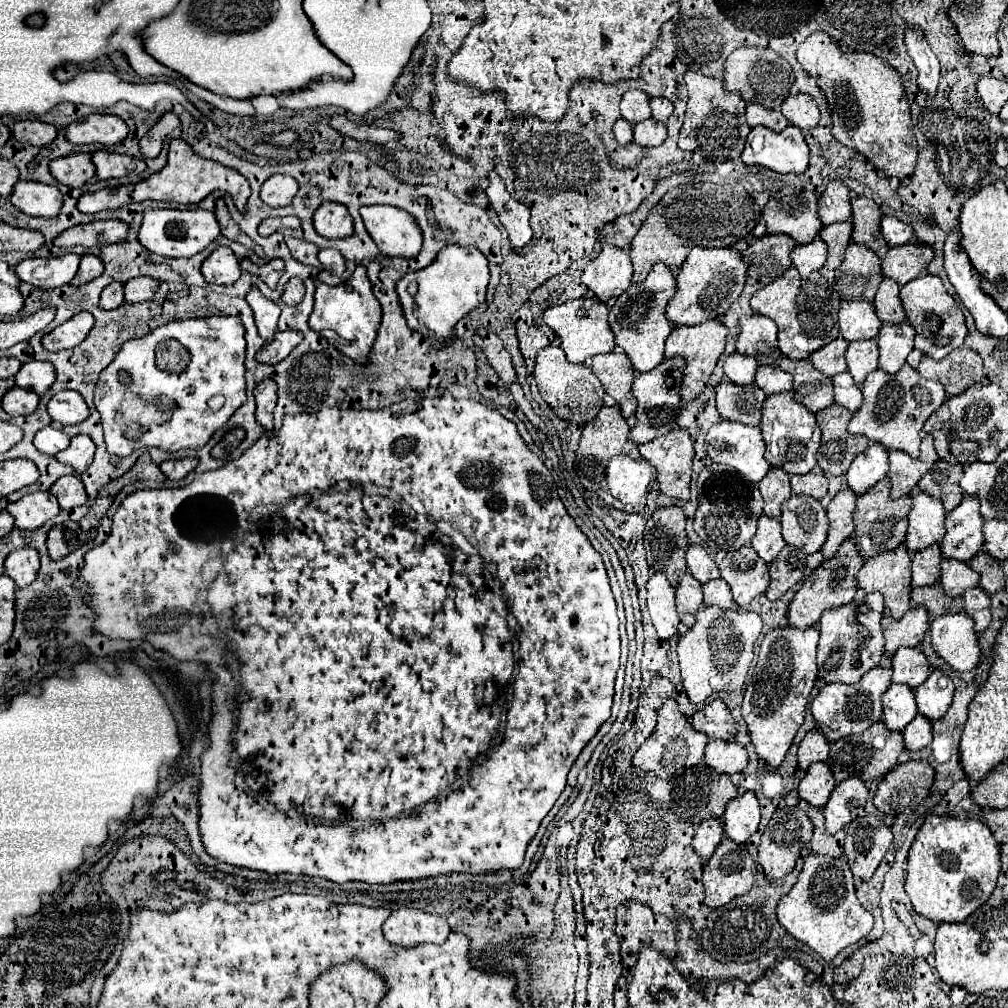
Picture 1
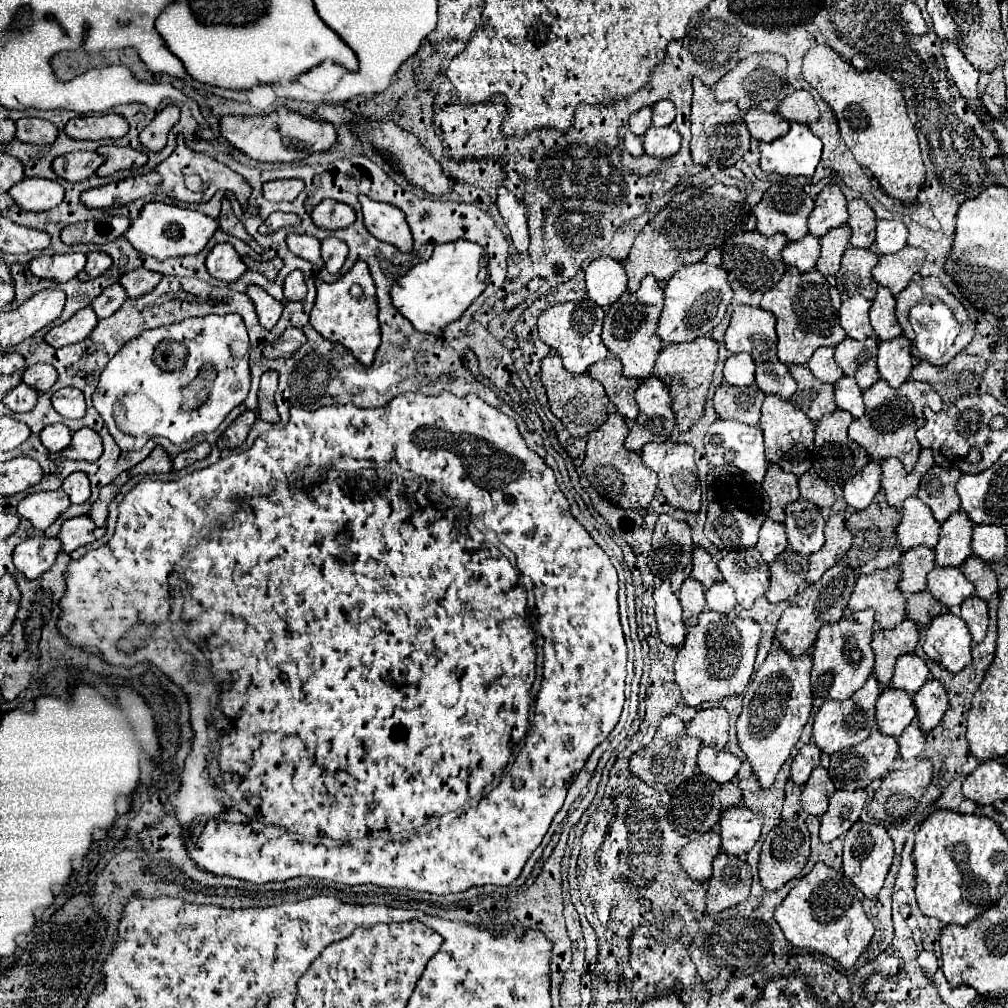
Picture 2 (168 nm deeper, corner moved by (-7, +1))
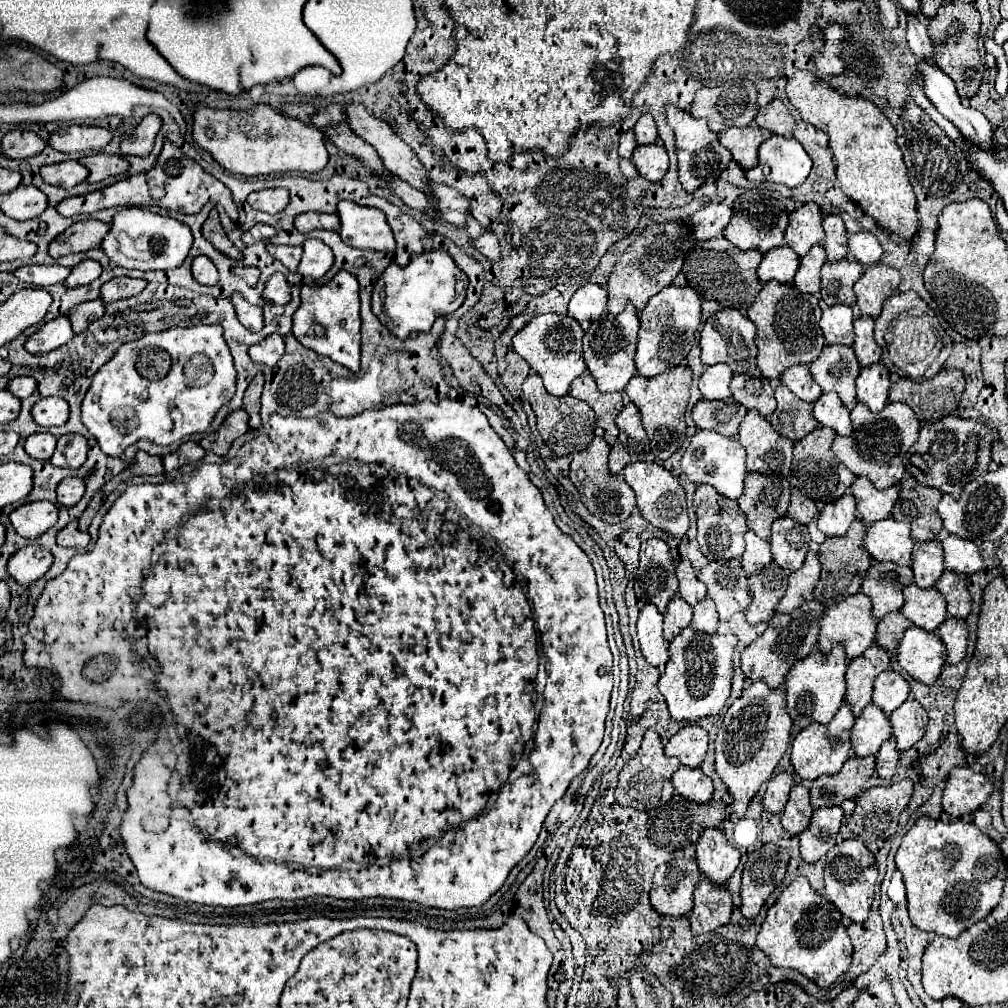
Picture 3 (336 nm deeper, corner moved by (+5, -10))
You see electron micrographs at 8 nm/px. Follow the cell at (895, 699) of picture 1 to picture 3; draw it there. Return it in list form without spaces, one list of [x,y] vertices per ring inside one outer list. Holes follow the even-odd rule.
[[[868,704],[856,718],[856,724],[852,726],[850,744],[854,754],[858,758],[876,754],[882,742],[886,742],[892,736],[890,728],[892,726],[888,726],[888,716],[884,716],[884,712],[878,706]]]

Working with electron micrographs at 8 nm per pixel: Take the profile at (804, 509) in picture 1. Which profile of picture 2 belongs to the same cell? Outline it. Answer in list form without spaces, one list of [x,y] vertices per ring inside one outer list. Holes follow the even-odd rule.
[[[798,499],[786,507],[786,535],[794,551],[812,555],[824,545],[824,515],[814,503]]]

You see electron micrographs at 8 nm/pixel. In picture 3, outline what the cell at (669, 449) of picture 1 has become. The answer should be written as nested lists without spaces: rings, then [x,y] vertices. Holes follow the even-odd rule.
[[[634,462],[622,470],[626,484],[636,492],[636,506],[640,514],[658,530],[668,532],[676,540],[682,540],[688,530],[688,512],[686,512],[686,494],[678,480],[656,462]]]

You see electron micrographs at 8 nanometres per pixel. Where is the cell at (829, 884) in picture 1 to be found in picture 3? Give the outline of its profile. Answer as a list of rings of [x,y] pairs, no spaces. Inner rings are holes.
[[[804,876],[784,888],[778,900],[770,906],[756,938],[756,946],[770,958],[772,966],[796,970],[820,988],[828,988],[836,982],[852,962],[852,944],[846,926],[842,924],[842,916],[836,906],[832,906],[828,898],[820,896]]]

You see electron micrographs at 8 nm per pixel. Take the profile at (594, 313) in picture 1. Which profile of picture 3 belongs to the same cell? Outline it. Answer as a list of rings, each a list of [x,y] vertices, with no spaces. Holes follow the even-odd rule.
[[[540,314],[532,318],[514,338],[512,348],[516,354],[520,354],[522,360],[530,364],[534,372],[544,380],[544,388],[552,396],[564,396],[568,394],[568,388],[572,380],[576,380],[584,370],[584,358],[582,358],[582,328],[576,320],[564,314]]]

